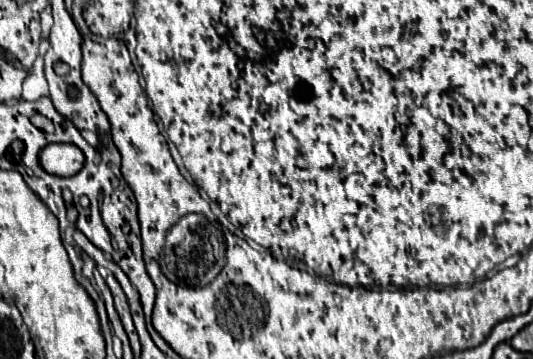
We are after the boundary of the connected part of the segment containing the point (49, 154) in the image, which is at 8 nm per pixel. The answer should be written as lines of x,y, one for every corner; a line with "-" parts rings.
52,143
40,153
42,167
60,177
72,177
84,167
84,153
72,143

